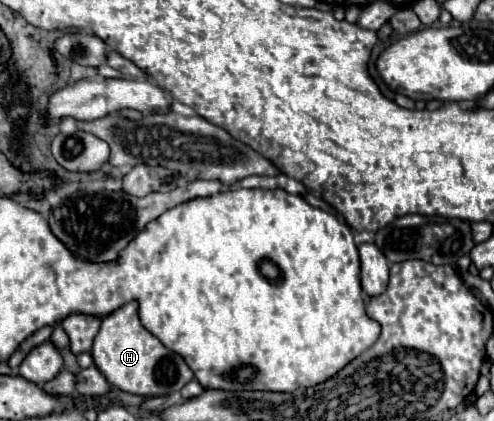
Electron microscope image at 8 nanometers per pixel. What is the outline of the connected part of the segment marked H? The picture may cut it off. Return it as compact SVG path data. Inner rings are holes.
M132 300L114 310L112 314L104 316L90 354L98 370L106 376L106 380L110 380L112 386L128 394L138 396L172 394L182 390L182 386L194 378L192 370L188 368L180 354L168 350L158 338L146 332L138 318L138 300Z

